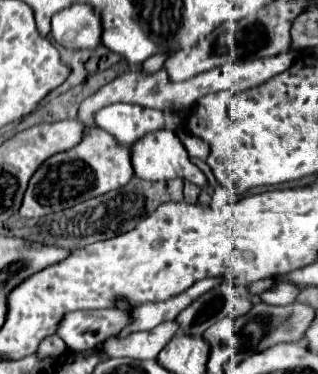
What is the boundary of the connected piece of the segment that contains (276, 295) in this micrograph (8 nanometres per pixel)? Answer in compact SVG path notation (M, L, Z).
M276 283L272 285L268 291L260 293L260 301L262 303L270 303L270 305L290 305L296 295L298 295L298 287L296 285L290 285L290 283Z

